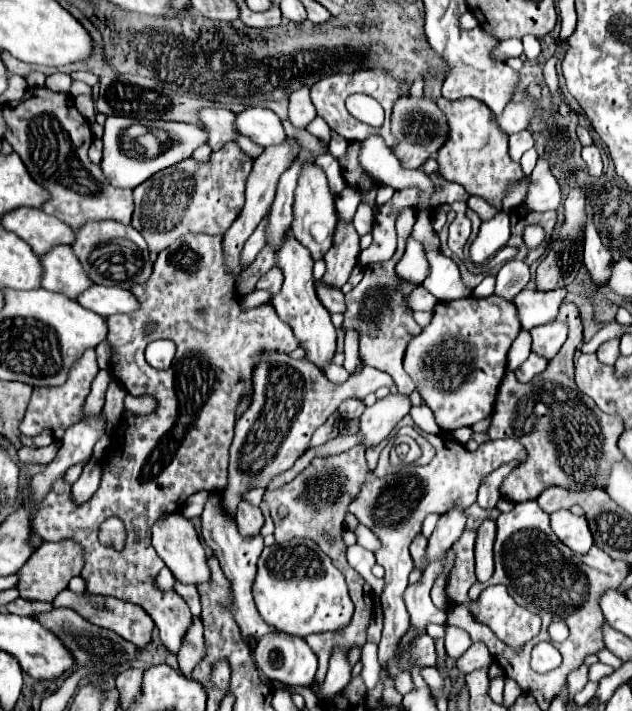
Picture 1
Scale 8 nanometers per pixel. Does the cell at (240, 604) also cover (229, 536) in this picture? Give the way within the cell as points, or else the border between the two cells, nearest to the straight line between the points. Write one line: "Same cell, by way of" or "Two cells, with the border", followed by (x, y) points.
Same cell, by way of (235, 570)

